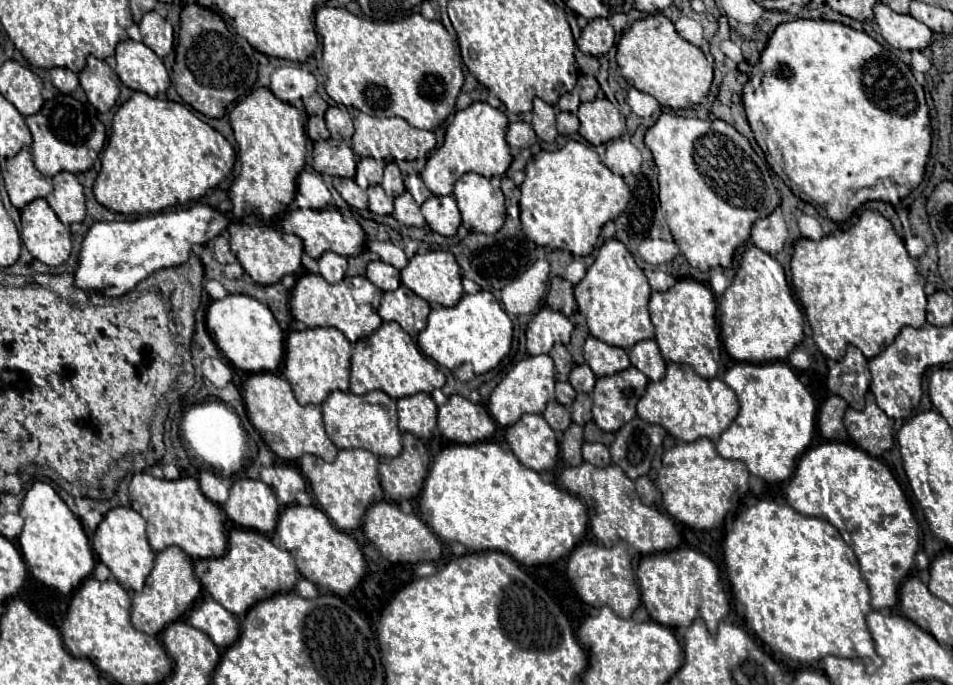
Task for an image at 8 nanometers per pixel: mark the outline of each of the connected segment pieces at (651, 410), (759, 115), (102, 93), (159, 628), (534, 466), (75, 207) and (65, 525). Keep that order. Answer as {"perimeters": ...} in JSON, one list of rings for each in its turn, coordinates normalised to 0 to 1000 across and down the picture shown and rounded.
{"perimeters":[[[[701,530],[697,553],[690,559],[682,559],[682,565],[678,565],[678,574],[669,585],[672,612],[678,612],[678,618],[690,618],[705,638],[722,647],[735,638],[743,638],[751,647],[758,629],[772,612],[774,597],[774,582],[760,556],[741,556],[739,550],[730,547],[730,542],[724,533],[711,530]]],[[[837,28],[837,31],[827,31],[814,39],[810,54],[806,57],[804,72],[800,74],[797,92],[795,92],[795,118],[793,121],[783,121],[779,133],[779,150],[783,159],[783,171],[787,180],[787,188],[791,194],[793,209],[804,226],[804,235],[812,247],[812,253],[831,276],[833,285],[844,291],[846,296],[854,299],[856,308],[871,323],[890,323],[894,311],[907,299],[909,293],[930,293],[930,296],[944,296],[949,288],[953,288],[967,264],[970,258],[970,244],[976,226],[976,171],[974,171],[974,153],[970,145],[970,130],[967,124],[959,115],[955,98],[942,86],[934,72],[925,69],[919,57],[913,51],[898,45],[890,36],[875,34],[875,31],[854,31],[854,28]]],[[[97,80],[90,89],[92,89],[90,98],[82,107],[84,124],[90,133],[92,147],[105,165],[111,165],[122,153],[128,121],[126,121],[122,104],[111,89],[101,86]]],[[[176,799],[164,810],[162,831],[153,845],[153,854],[149,863],[141,866],[139,872],[139,892],[136,904],[141,918],[151,921],[155,927],[166,927],[172,921],[174,912],[189,907],[195,892],[201,886],[206,872],[210,869],[210,848],[204,839],[201,816],[189,801],[189,799]]],[[[548,606],[548,612],[541,620],[533,623],[531,644],[533,644],[537,661],[544,667],[544,673],[558,688],[569,691],[569,688],[577,688],[583,679],[586,644],[583,644],[581,629],[577,626],[577,620],[573,618],[573,612],[569,606]]],[[[65,250],[57,255],[55,264],[57,264],[57,279],[48,288],[48,293],[57,305],[61,320],[67,328],[88,323],[90,291],[88,291],[88,276],[82,267],[80,255]]],[[[38,702],[27,720],[21,737],[21,755],[25,758],[25,769],[19,793],[27,825],[31,828],[31,836],[65,869],[80,863],[84,851],[99,834],[99,804],[84,758],[78,755],[78,749],[61,726],[61,720],[44,702]]]]}

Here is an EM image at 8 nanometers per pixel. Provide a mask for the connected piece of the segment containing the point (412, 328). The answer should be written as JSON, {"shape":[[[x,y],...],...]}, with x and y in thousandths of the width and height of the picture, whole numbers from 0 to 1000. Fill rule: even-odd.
{"shape":[[[420,416],[416,425],[403,428],[397,451],[397,460],[403,472],[416,469],[432,492],[437,492],[447,477],[449,457],[451,445],[424,416]]]}

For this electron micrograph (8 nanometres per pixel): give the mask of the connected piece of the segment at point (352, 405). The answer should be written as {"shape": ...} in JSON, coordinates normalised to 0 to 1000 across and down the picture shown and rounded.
{"shape":[[[350,571],[338,588],[338,606],[342,632],[355,655],[384,655],[399,667],[416,667],[422,655],[416,585],[403,571],[388,571],[384,577]]]}

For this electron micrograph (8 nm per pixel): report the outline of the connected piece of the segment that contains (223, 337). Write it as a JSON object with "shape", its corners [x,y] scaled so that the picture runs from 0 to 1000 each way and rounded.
{"shape":[[[237,431],[237,436],[225,439],[218,451],[216,477],[225,501],[248,539],[260,545],[290,542],[298,521],[298,486],[292,469],[288,466],[281,445],[260,431]]]}

